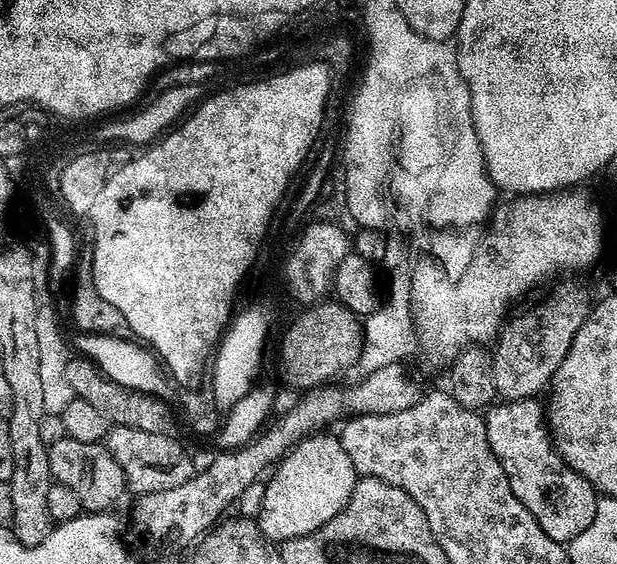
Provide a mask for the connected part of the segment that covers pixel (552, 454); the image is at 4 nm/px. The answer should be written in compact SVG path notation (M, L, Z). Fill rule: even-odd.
M531 398L526 400L496 402L483 413L484 425L486 426L486 438L490 442L490 450L498 458L506 478L510 482L510 490L534 514L538 526L550 534L550 538L561 542L571 542L582 530L586 530L594 522L596 513L596 502L598 493L595 488L582 478L560 457L560 452L552 442L552 434L548 431L548 421L546 419L546 408L539 399Z

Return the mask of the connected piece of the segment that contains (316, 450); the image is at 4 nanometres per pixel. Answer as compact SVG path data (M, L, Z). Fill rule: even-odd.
M313 434L301 440L267 477L258 517L267 540L283 542L310 534L330 522L330 518L351 500L358 477L350 462L350 454L342 450L339 435L324 435L328 434Z

